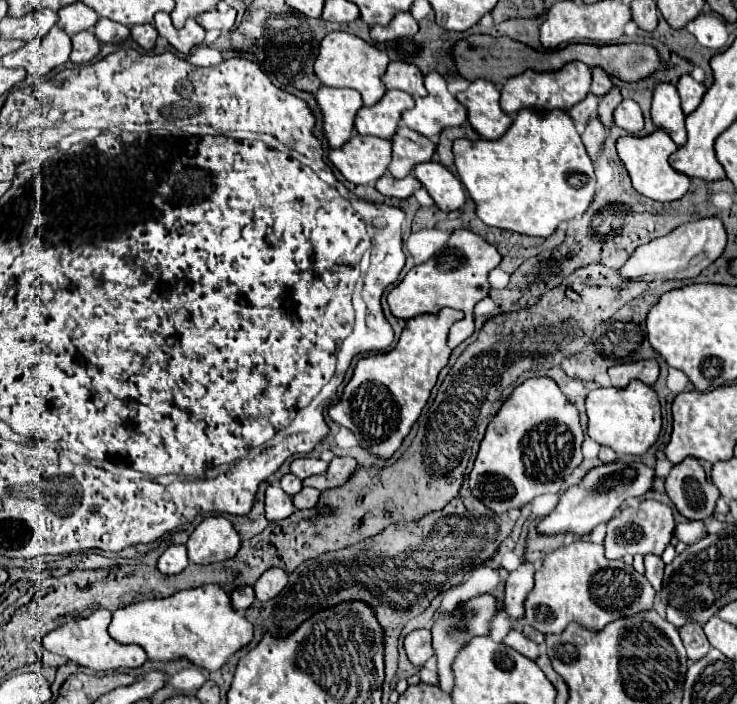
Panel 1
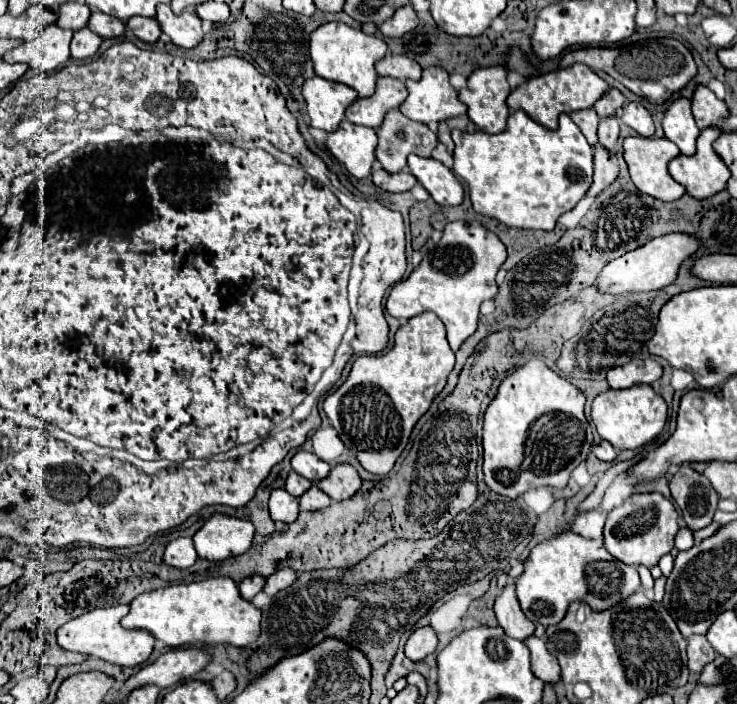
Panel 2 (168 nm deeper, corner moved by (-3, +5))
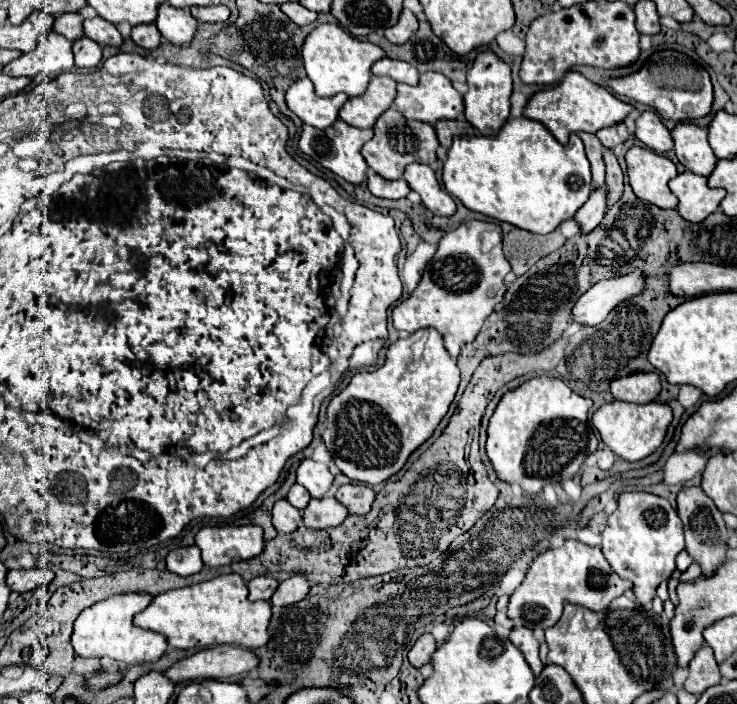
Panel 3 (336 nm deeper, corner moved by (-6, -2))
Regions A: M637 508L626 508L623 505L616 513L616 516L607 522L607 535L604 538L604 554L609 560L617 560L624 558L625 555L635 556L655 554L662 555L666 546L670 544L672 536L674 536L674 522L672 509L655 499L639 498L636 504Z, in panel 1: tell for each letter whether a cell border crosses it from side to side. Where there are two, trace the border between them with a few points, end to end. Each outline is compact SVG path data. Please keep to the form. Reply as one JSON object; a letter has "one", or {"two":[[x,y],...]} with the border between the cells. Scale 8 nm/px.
{"A":"one"}

